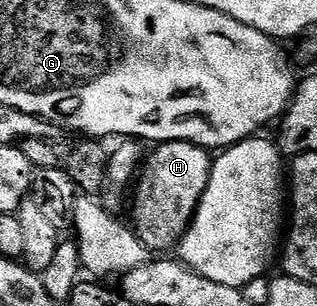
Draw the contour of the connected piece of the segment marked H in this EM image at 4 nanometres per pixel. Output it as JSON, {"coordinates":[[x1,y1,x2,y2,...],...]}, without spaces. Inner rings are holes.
{"coordinates":[[180,140,157,145,152,151,140,172,143,178,134,202,132,226,149,253,168,254,171,248,173,251,179,245,192,225,192,219,209,184,214,162,207,149]]}

